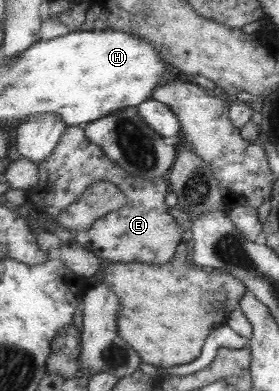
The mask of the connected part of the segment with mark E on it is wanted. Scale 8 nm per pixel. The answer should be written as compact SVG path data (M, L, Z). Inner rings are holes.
M82 126L67 127L62 132L53 154L36 166L38 182L36 192L44 202L48 216L55 218L70 203L80 198L83 192L94 186L109 184L124 196L124 203L108 213L103 220L94 220L86 231L67 232L66 241L83 247L104 262L110 263L169 263L179 244L179 228L163 204L163 196L168 192L163 178L137 180L129 176L98 147L91 144Z

